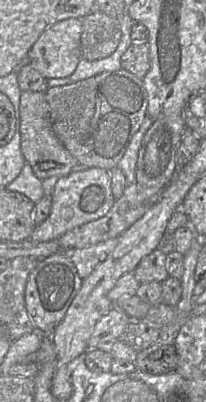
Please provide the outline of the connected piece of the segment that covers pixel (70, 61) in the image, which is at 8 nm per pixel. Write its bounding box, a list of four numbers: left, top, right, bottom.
[29,18,81,79]

